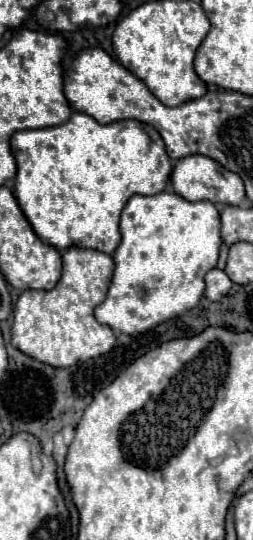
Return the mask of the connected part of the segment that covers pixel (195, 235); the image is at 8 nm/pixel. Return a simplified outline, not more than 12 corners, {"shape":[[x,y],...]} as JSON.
{"shape":[[175,192],[121,212],[95,318],[141,334],[195,308],[219,212]]}

